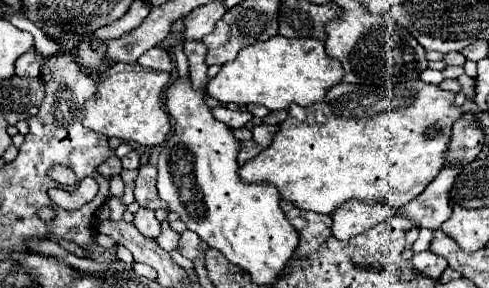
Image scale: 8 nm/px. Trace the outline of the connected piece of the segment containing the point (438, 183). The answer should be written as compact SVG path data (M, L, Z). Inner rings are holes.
M446 167L438 177L416 197L412 203L402 207L402 215L416 223L420 229L440 229L440 225L450 217L450 189L460 173L460 167Z

